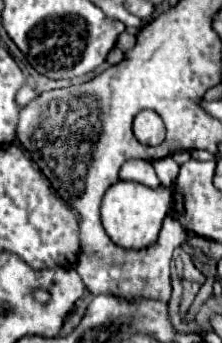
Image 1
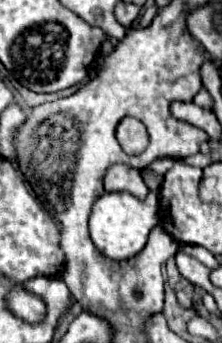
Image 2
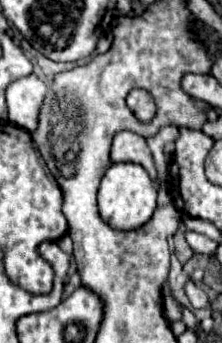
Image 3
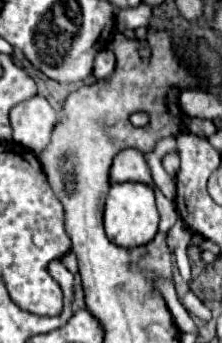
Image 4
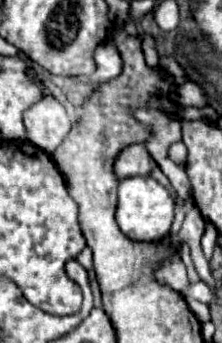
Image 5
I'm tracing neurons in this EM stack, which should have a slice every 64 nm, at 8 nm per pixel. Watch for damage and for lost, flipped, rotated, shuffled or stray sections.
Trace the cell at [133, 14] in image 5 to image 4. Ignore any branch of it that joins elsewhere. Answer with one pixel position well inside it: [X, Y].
[136, 18]

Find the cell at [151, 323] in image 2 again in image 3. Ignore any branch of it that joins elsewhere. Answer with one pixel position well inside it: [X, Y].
[171, 308]

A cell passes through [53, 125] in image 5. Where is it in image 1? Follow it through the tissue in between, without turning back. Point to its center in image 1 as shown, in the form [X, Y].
[27, 94]

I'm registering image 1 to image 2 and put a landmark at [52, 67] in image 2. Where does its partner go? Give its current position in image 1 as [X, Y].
[69, 55]

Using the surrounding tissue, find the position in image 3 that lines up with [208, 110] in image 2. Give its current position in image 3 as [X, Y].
[221, 85]

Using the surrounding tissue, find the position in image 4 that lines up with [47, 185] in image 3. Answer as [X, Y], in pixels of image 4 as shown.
[52, 205]

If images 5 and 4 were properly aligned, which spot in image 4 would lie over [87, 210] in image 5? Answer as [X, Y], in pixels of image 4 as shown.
[74, 212]

